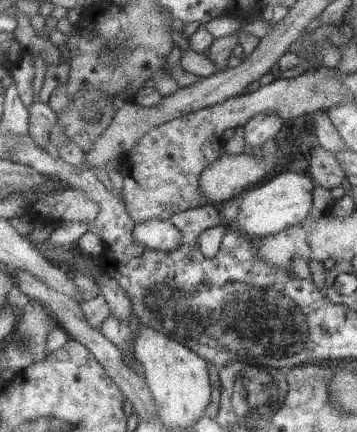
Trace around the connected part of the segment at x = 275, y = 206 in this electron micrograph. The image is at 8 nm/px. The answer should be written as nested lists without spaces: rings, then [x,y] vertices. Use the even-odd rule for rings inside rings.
[[[288,169],[260,187],[244,191],[239,196],[241,205],[237,221],[228,227],[240,228],[246,235],[271,236],[304,221],[313,207],[313,191],[316,183],[309,176]]]

